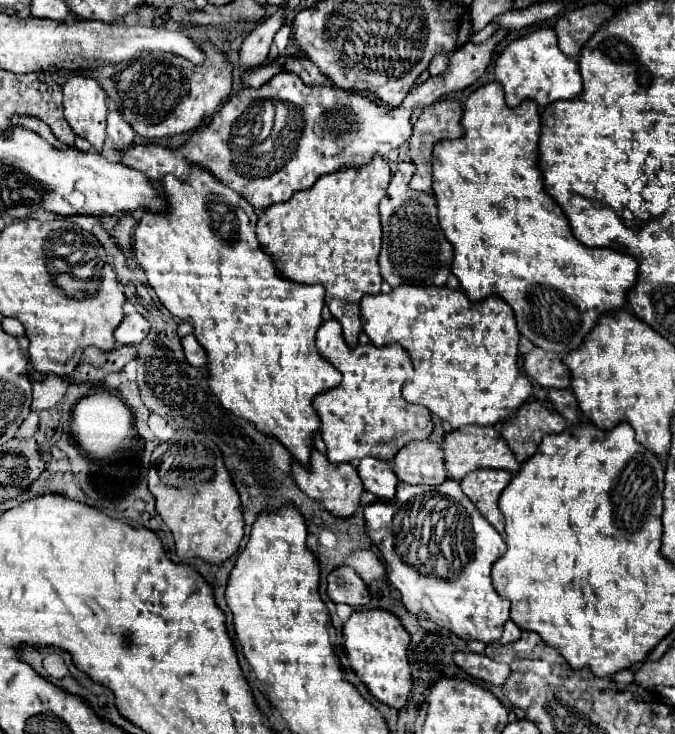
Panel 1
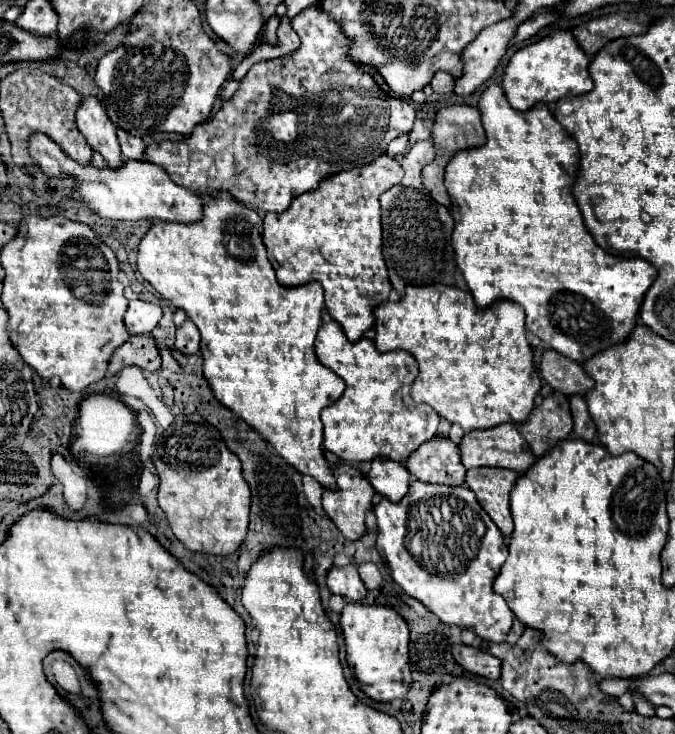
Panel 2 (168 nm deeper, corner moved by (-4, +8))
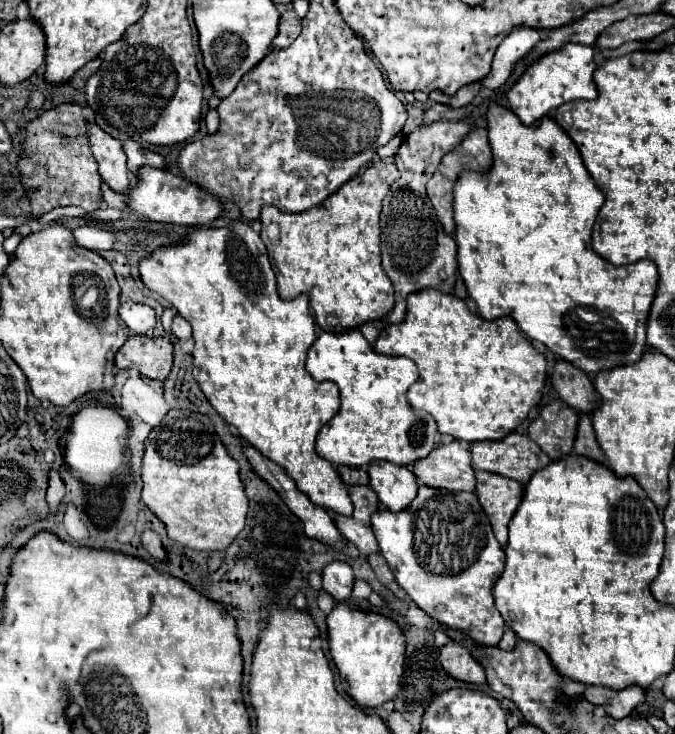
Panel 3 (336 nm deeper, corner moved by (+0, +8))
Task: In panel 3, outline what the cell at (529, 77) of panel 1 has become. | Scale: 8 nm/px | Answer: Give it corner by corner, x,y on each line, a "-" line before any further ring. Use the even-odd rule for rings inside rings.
566,44
558,52
550,52
542,56
536,64
530,64
524,76
510,88
506,94
510,102
510,110
522,120
522,124
530,126
536,120
550,116
554,108
558,108
564,102
572,100
594,100
598,96
596,82
594,82
594,48
592,46
580,46
580,44

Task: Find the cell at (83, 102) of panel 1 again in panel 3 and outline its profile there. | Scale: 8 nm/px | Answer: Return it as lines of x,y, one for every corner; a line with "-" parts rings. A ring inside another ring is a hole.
94,124
90,126
90,148
98,162
98,172
102,180
118,194
124,194
128,190
128,168
126,168
126,156
122,142
108,136

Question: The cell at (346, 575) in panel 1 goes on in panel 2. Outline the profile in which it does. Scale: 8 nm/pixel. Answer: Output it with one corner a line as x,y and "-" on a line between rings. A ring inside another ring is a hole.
348,564
344,568
330,568
328,588
348,600
340,614
340,626
346,642
346,658
356,672
360,688
376,702
392,702
396,698
404,698
412,686
408,664
410,630
406,620
390,606
358,604
366,598
368,588
360,580
356,564

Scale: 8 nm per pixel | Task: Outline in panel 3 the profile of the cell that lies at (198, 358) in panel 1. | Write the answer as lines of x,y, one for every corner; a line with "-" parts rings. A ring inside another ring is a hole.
174,316
174,320
172,320
172,336
174,338
178,338
178,340
188,340
188,338
192,338
192,328
190,328
190,324
182,318
182,316

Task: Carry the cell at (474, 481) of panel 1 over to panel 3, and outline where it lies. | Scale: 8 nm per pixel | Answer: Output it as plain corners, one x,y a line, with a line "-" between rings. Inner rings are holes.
476,472
476,496
490,518
494,536
502,546
508,540
508,524
522,502
524,486
516,480
490,474
490,472

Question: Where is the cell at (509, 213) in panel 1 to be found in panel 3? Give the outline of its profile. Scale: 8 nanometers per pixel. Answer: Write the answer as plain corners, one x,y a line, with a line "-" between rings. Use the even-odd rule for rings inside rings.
490,106
488,138
490,138
490,146
494,152
494,166
490,168
490,172
486,172
486,174
464,172
460,176
460,180
454,184
454,220
456,220
454,240
458,244
458,262
460,262
458,270
466,282
470,298
478,304
480,316
484,320
496,320
496,318
506,318
506,316
512,318
530,340
542,342
562,360
588,372
588,376
596,376
596,372
638,362
642,358
642,354
648,350
646,324
648,324
648,314
650,314
652,300
654,300
656,288
658,288
658,270
652,260
640,260
632,266
612,266
608,260
600,258
592,250
590,232
592,232
592,224
598,216
598,210
604,204
604,194
600,192
600,188
596,188
596,182
592,180
592,176
588,176
588,170
584,168
584,164
580,160
580,152
578,152
576,144
570,140
570,136
564,130
560,130
560,126
552,118
546,116
540,122
536,122
534,126
524,126
518,120
518,116
514,116
504,106

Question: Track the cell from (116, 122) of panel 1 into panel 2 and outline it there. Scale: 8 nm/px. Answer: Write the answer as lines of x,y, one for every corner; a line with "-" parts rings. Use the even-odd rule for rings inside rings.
118,128
118,140
122,146
122,158
124,160
140,160
144,158
144,142
138,136
132,136
130,132
124,132
122,128

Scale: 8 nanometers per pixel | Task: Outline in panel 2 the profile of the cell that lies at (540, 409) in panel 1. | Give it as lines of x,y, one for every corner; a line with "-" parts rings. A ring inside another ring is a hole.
550,394
540,406
536,406
528,420
520,424
520,434
528,440
536,458
548,452
562,438
572,432
572,416
568,398
564,394

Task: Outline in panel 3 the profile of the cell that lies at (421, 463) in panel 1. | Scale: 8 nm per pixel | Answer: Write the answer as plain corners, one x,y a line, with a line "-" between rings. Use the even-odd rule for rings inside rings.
458,442
440,446
430,452
426,460
414,464
414,474
420,484
432,488
446,488
450,492
474,492
476,478
472,468
472,458
466,448

